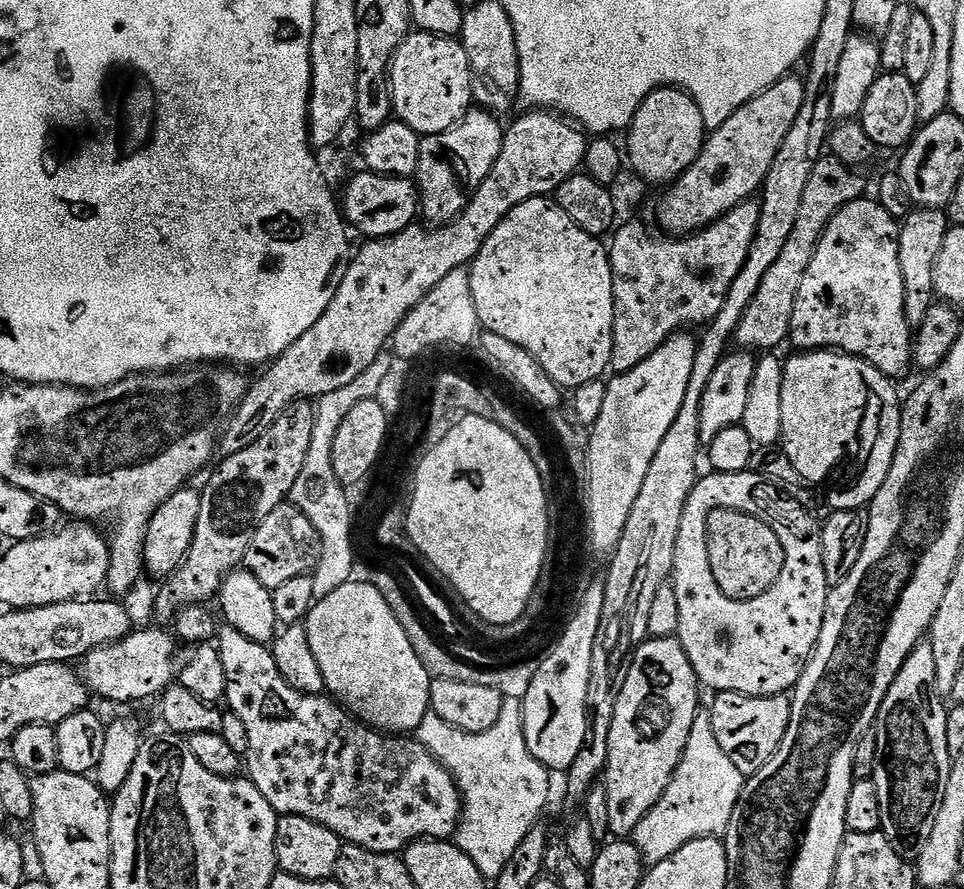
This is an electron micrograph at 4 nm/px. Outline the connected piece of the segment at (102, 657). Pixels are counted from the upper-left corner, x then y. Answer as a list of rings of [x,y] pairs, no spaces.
[[[144,628],[141,632],[140,629],[134,630],[124,640],[119,640],[117,644],[107,644],[105,648],[93,648],[92,651],[84,657],[82,661],[82,675],[84,677],[84,682],[95,695],[97,692],[102,699],[113,700],[116,704],[128,704],[131,700],[148,700],[151,696],[153,696],[153,698],[159,697],[174,682],[174,664],[172,668],[172,659],[176,656],[176,647],[178,647],[178,641],[171,631],[163,632],[160,628]]]

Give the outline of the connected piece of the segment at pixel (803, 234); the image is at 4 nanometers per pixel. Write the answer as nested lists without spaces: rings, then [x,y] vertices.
[[[821,158],[814,166],[814,174],[810,174],[810,182],[806,182],[806,194],[802,194],[802,206],[798,206],[794,230],[790,230],[790,238],[786,238],[786,246],[782,246],[778,262],[774,262],[766,278],[762,278],[762,286],[758,286],[754,302],[750,302],[742,322],[736,327],[734,340],[741,349],[776,350],[783,340],[785,343],[789,339],[790,322],[794,314],[794,302],[798,298],[798,286],[802,286],[802,274],[806,274],[810,262],[814,262],[816,243],[822,238],[833,214],[865,195],[864,180],[860,175],[859,171],[831,158]]]

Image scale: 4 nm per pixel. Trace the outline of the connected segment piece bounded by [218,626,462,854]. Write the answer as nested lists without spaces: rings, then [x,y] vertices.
[[[224,626],[218,632],[222,666],[226,666],[227,707],[246,725],[250,746],[246,776],[280,816],[317,820],[340,837],[367,852],[403,853],[414,840],[455,837],[462,815],[460,791],[448,771],[415,738],[401,738],[368,727],[327,695],[305,696],[282,678],[271,647],[254,642]]]

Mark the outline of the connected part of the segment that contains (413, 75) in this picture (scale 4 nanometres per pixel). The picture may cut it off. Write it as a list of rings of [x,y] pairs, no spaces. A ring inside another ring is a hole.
[[[423,30],[413,31],[392,55],[392,110],[395,119],[410,126],[421,138],[450,130],[473,107],[472,67],[463,43],[451,36],[436,36]]]

